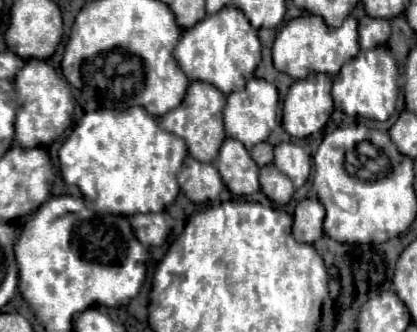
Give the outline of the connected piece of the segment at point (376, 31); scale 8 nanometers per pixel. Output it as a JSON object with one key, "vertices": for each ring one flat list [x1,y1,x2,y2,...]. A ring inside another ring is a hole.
{"vertices":[[360,17,358,19,358,41,362,51,374,49,378,45,386,45,390,37,390,21,388,19,374,19,374,17]]}

